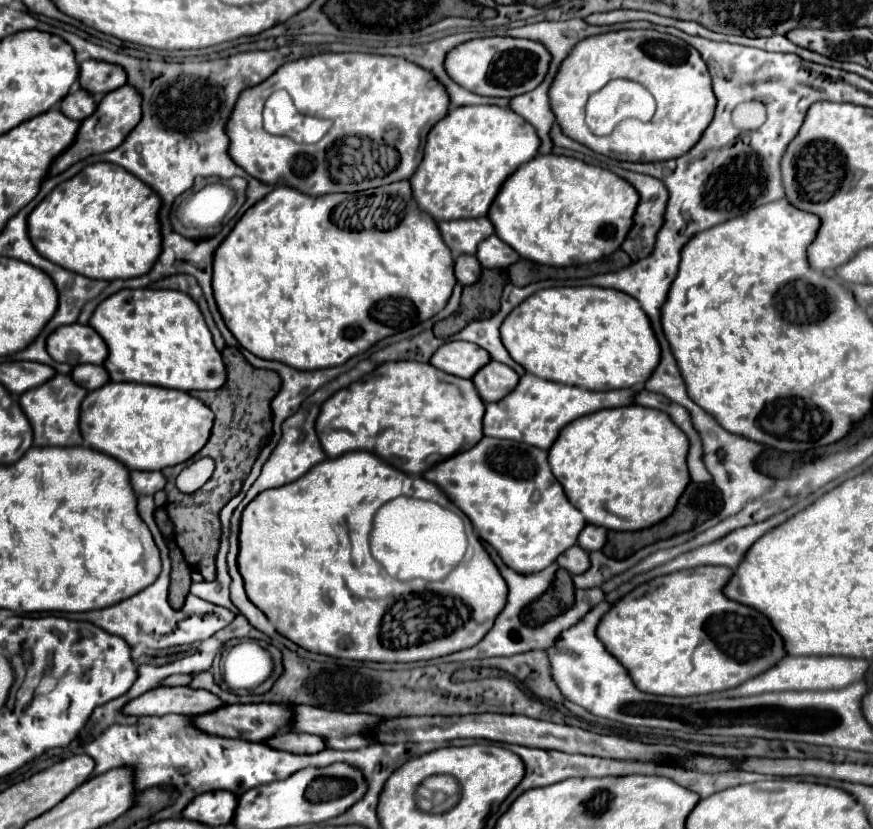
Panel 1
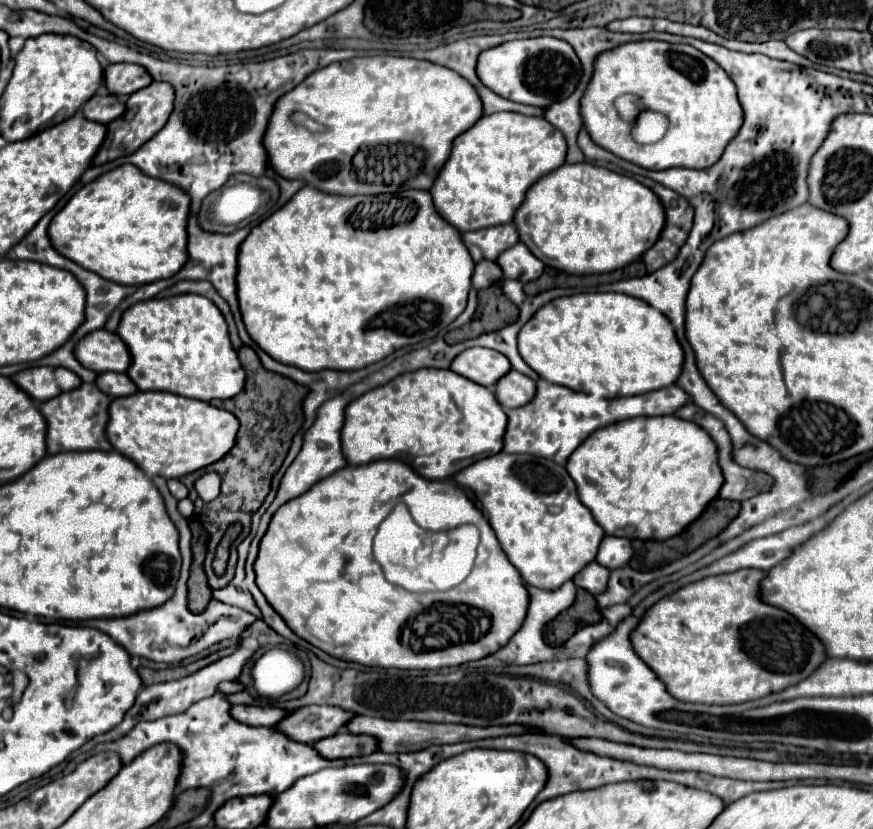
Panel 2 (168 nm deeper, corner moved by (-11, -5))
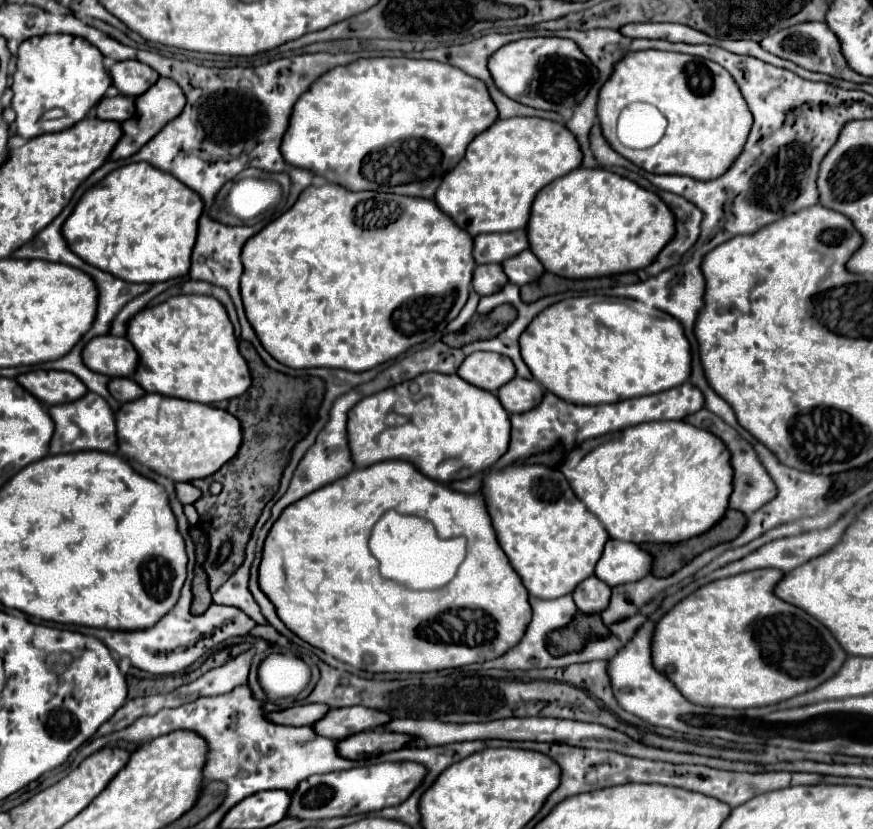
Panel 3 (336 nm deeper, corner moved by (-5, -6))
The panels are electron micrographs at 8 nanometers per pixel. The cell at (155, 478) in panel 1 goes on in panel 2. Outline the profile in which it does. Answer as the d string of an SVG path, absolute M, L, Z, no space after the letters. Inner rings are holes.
M169 479L169 481L167 481L167 485L169 485L171 495L173 495L177 501L181 501L181 499L185 499L185 497L189 495L187 487L185 487L185 485L183 485L179 479Z

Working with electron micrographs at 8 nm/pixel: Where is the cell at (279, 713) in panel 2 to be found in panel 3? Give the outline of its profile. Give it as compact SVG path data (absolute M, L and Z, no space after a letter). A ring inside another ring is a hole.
M303 704L303 706L293 706L281 712L269 712L267 720L283 726L311 726L311 722L317 722L329 712L329 706L321 704Z

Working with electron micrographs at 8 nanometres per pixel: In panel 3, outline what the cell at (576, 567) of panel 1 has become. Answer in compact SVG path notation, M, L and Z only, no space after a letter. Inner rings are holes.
M595 574L579 582L577 588L573 590L573 600L577 608L585 614L601 612L609 604L609 598L611 598L611 588Z

